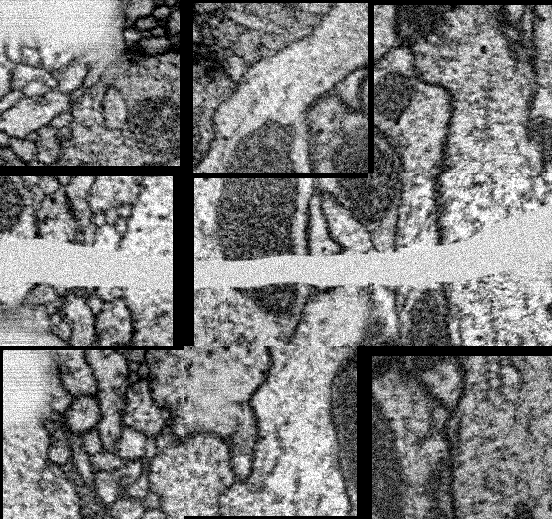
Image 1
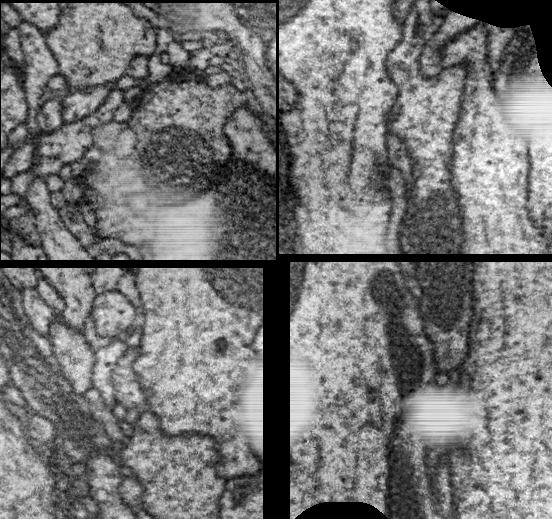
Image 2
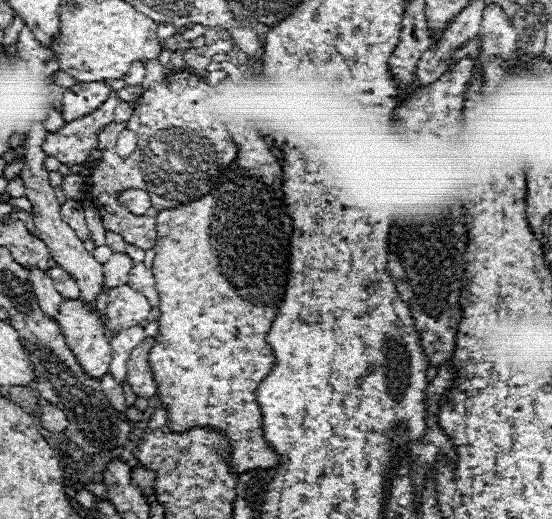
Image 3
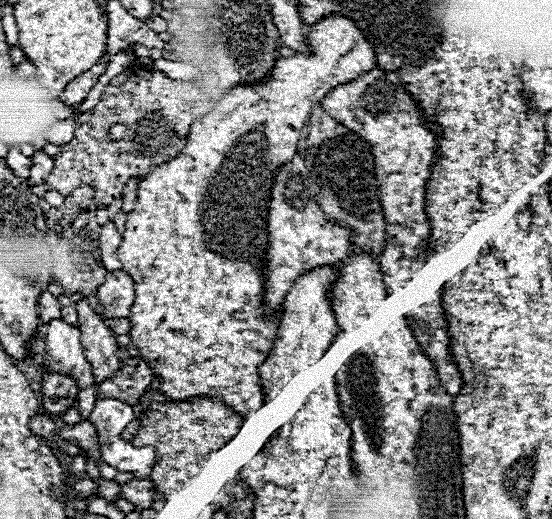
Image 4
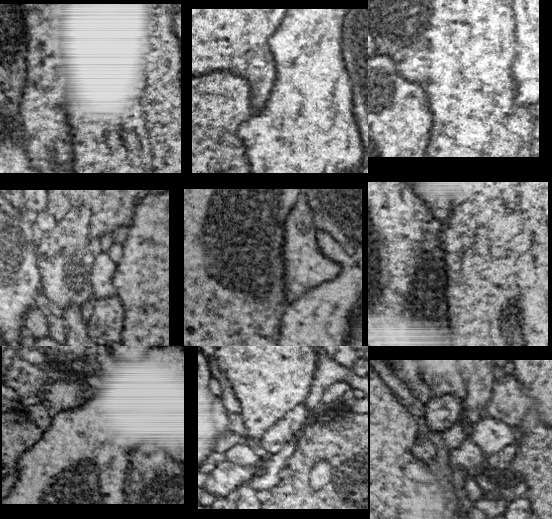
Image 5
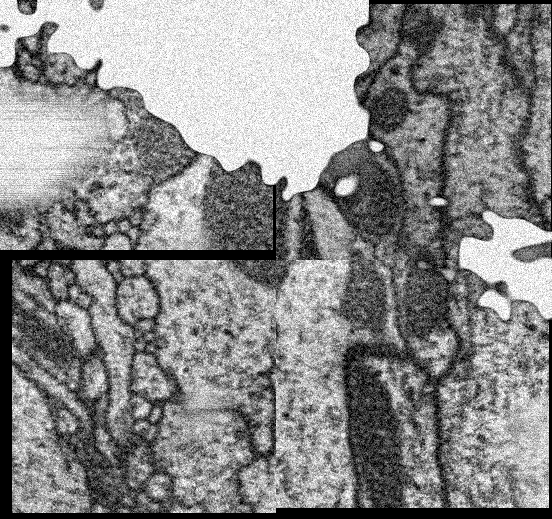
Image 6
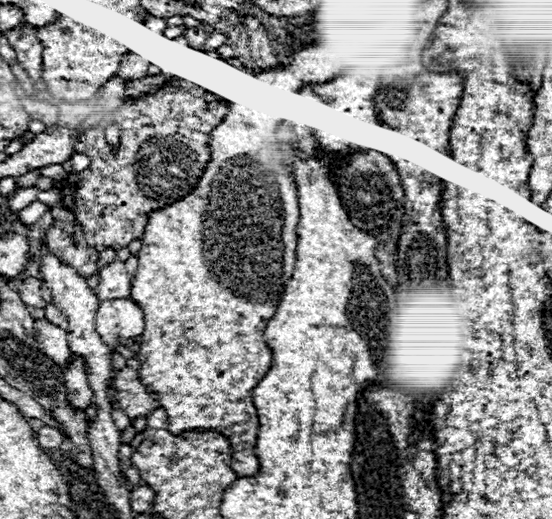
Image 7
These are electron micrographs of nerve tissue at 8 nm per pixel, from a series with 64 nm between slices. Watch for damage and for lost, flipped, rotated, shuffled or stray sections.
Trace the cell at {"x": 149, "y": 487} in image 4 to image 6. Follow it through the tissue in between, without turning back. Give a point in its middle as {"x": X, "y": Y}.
{"x": 158, "y": 486}

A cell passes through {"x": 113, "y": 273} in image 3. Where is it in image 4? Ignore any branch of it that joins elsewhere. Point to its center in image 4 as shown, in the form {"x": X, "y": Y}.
{"x": 110, "y": 240}

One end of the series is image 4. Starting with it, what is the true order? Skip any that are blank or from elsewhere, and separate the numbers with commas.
4, 5, 1, 6, 7, 2, 3

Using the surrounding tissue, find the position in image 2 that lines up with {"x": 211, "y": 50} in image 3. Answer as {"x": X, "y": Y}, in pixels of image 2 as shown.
{"x": 212, "y": 52}

